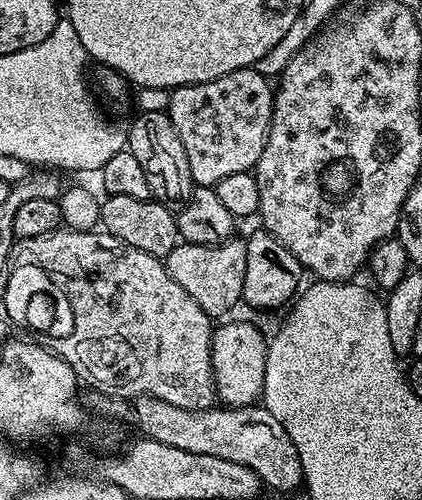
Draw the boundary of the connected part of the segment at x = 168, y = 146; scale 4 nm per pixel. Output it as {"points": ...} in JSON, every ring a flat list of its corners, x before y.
{"points":[[167,110,139,112,131,122,131,131,126,131,125,146,133,152,133,156,137,156,137,161,149,180,154,201,175,208,191,199,193,183,189,172,189,159,185,156,181,136,177,136,177,128,173,128,173,120]]}

